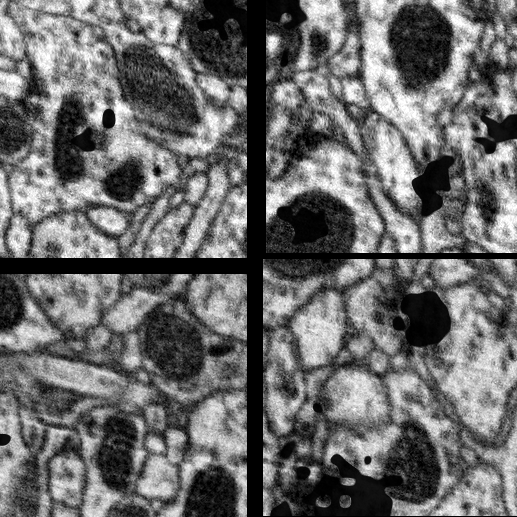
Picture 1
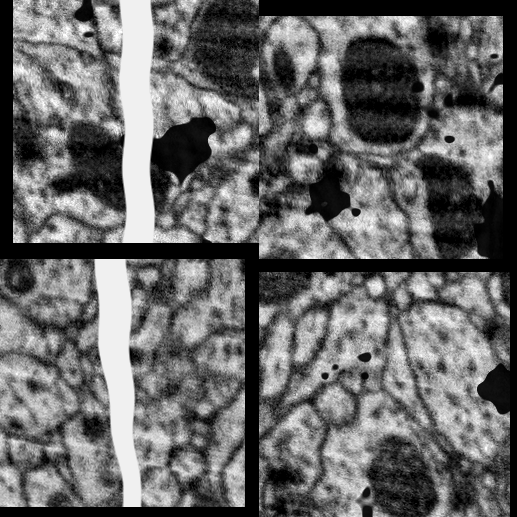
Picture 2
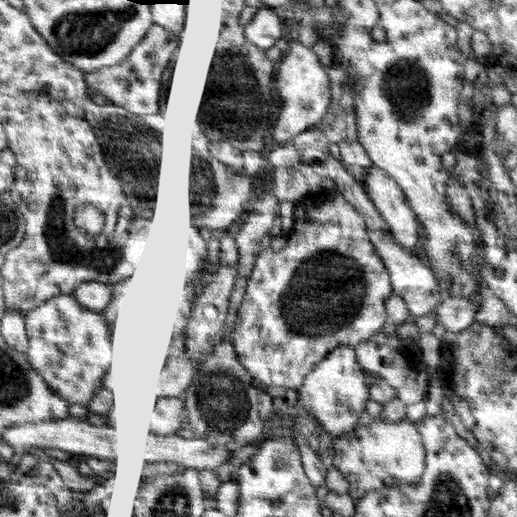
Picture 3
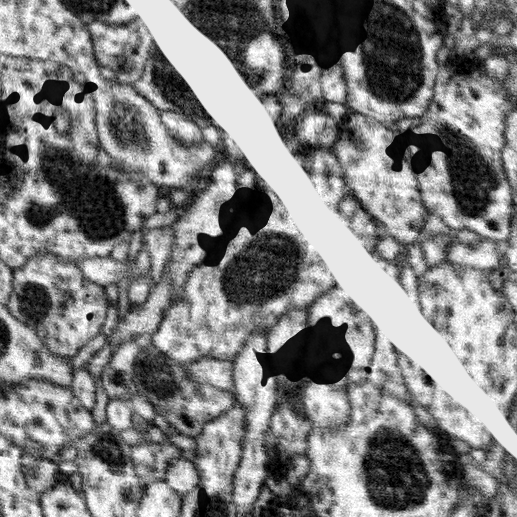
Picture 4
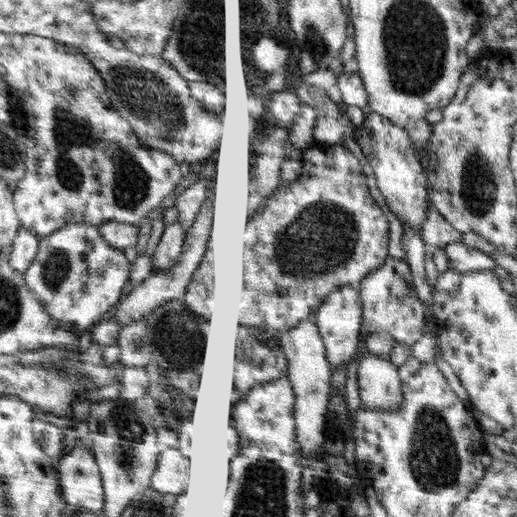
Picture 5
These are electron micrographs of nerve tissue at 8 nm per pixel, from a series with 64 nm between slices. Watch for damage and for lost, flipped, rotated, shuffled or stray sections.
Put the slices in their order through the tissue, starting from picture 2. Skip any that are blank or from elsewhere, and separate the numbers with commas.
2, 4, 5, 1, 3

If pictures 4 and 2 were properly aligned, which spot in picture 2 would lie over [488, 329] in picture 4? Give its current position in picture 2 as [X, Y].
[475, 367]

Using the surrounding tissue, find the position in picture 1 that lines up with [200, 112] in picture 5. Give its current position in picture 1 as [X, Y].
[205, 106]

